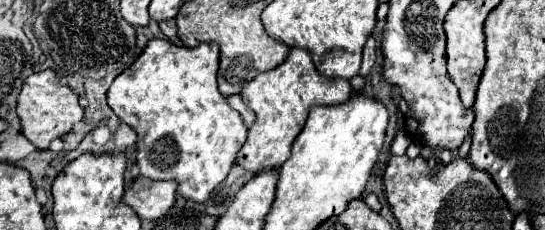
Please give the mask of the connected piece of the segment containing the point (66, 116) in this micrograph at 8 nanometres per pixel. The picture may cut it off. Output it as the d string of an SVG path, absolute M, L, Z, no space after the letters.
M52 69L34 73L24 81L22 91L18 95L18 117L22 123L24 137L36 149L48 149L52 139L70 133L72 127L82 121L82 115L84 109L78 105L76 93L68 85L62 85Z

